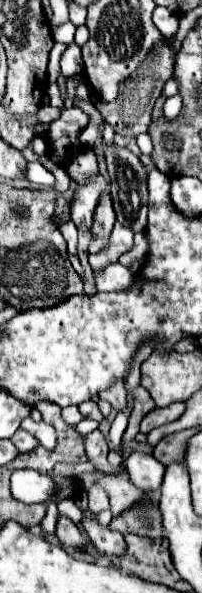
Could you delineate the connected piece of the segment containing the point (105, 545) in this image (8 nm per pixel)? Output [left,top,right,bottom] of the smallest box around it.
[82,509,126,555]

